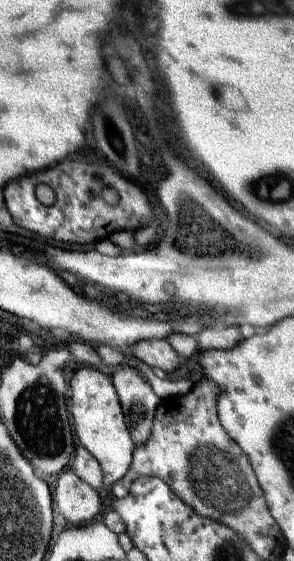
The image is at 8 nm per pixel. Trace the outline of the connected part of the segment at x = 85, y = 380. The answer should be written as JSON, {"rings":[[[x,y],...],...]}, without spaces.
{"rings":[[[83,367],[75,371],[70,388],[69,414],[73,431],[81,445],[89,451],[101,466],[103,483],[113,485],[129,471],[134,443],[124,421],[122,407],[110,376],[95,368]]]}

